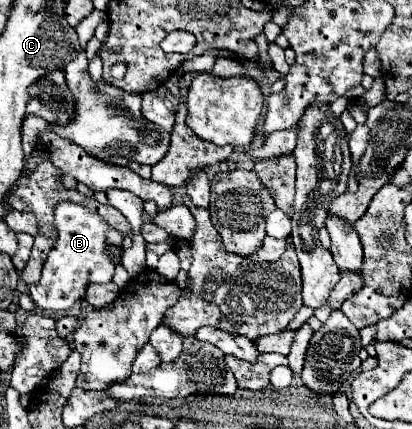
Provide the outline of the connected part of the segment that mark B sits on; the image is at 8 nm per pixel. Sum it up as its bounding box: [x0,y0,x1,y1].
[29,202,115,312]

